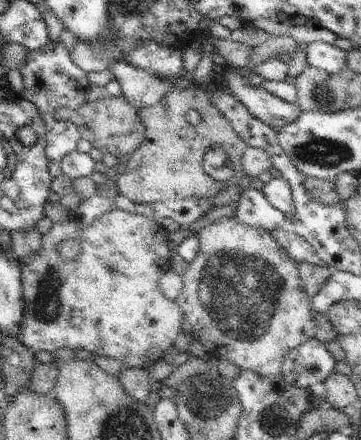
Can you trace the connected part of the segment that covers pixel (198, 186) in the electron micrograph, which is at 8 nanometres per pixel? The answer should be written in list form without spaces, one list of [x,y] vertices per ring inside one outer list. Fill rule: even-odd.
[[[198,86],[173,88],[154,106],[139,110],[138,116],[144,123],[146,134],[140,146],[125,162],[140,166],[136,166],[132,172],[121,169],[121,176],[116,181],[120,195],[134,200],[136,204],[190,197],[214,198],[220,190],[237,185],[246,176],[241,158],[248,146],[237,137],[228,118],[210,102],[209,94],[206,89]],[[190,108],[200,114],[200,122],[196,122],[194,126],[186,120]],[[220,147],[224,150],[223,155],[232,162],[232,170],[236,172],[226,181],[216,181],[202,166],[207,150],[217,150]]]

